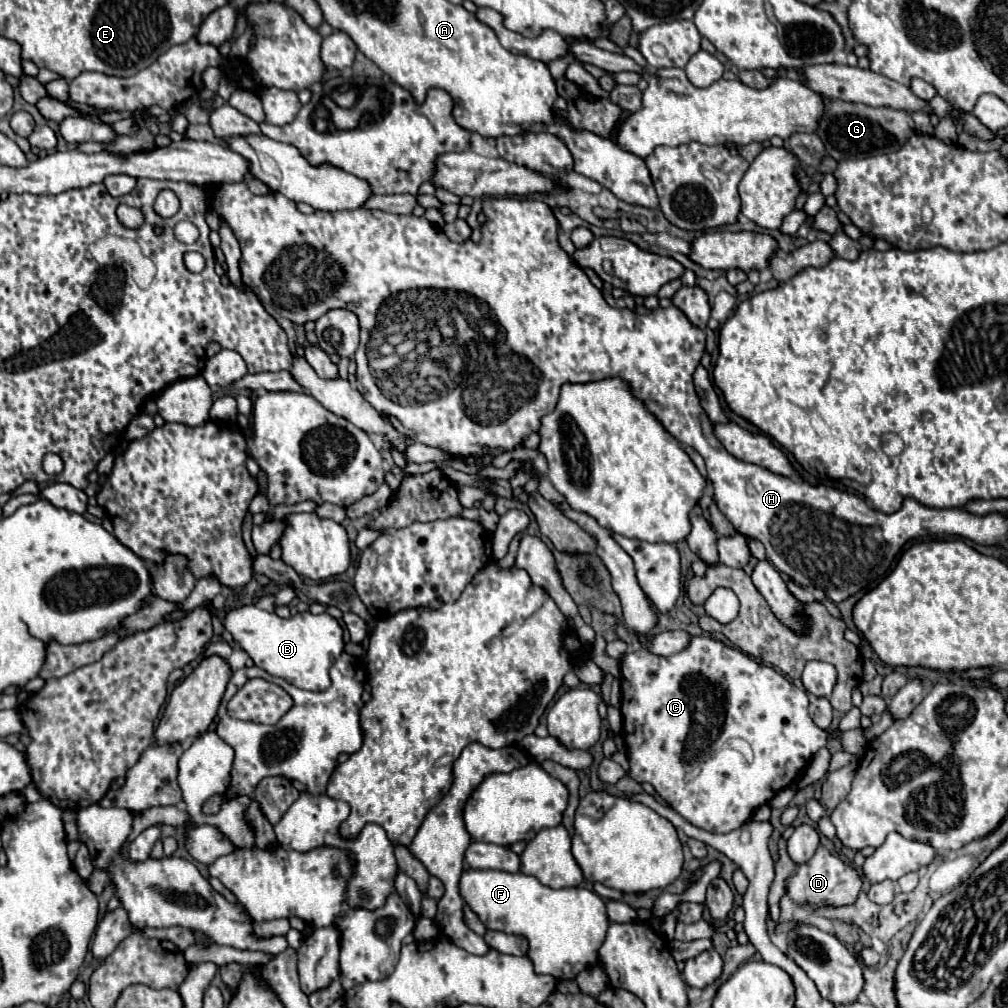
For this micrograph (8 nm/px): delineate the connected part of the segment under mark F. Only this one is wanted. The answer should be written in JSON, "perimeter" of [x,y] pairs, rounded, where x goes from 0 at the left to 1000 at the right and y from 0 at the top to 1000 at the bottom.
{"perimeter":[[[467,861],[457,867],[455,885],[483,923],[515,927],[525,933],[523,948],[529,952],[533,966],[547,966],[553,972],[570,972],[576,962],[592,954],[604,911],[598,891],[590,885],[578,879],[551,883],[519,865],[507,867]]]}

